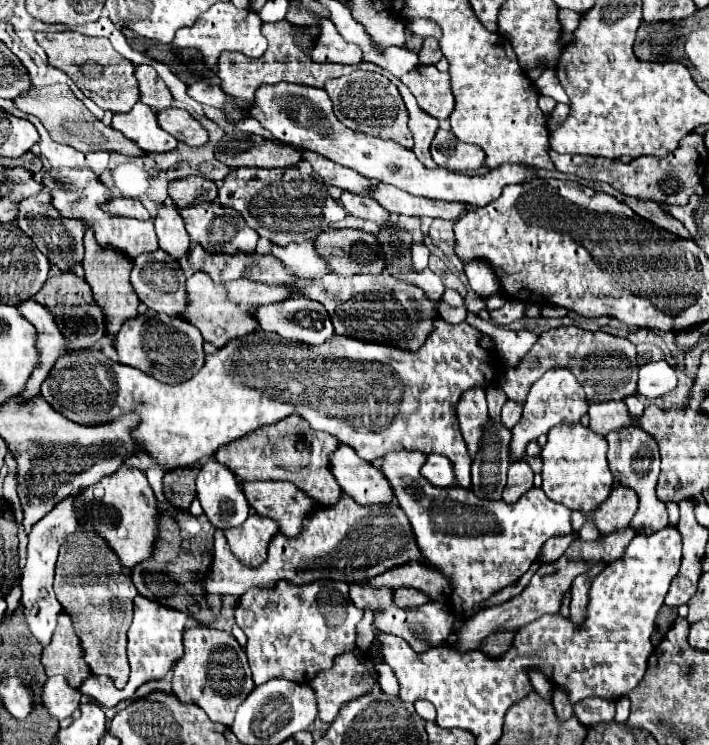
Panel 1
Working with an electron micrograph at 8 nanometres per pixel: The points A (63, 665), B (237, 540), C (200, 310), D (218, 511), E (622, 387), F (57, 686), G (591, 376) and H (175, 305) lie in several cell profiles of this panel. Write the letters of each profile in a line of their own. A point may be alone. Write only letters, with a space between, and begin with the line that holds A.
A
B
C
D
E G
F
H

